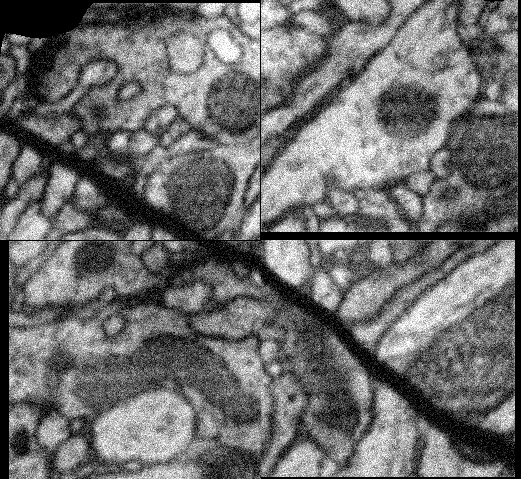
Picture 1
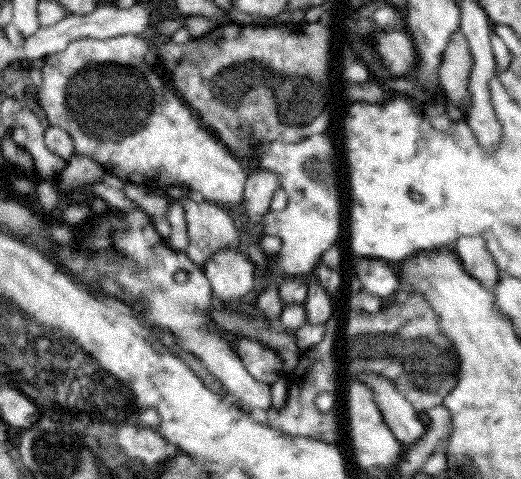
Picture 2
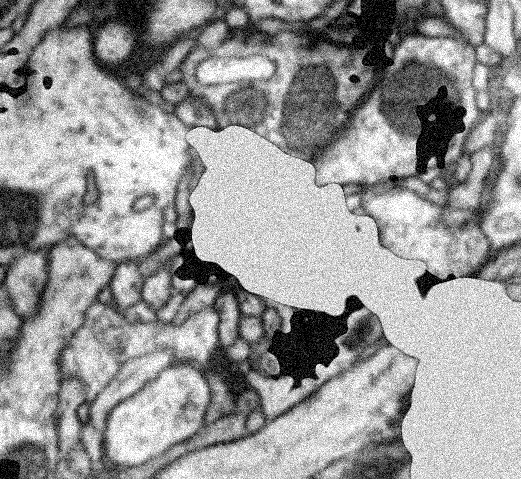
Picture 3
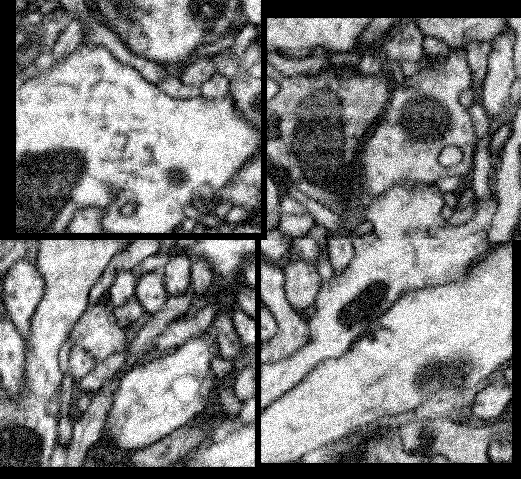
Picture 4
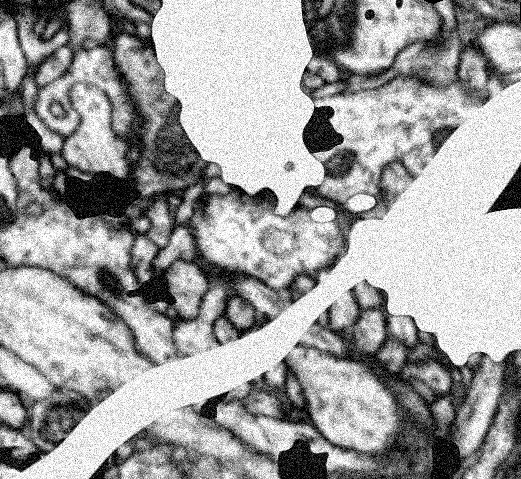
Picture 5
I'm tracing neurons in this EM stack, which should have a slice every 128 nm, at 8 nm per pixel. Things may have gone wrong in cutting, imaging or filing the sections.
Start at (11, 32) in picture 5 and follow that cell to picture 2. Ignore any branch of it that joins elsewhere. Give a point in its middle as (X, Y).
(24, 1)

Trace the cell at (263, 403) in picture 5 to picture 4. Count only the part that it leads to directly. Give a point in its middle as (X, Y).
(246, 385)

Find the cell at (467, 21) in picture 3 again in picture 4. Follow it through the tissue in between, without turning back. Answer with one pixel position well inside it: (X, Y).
(477, 52)

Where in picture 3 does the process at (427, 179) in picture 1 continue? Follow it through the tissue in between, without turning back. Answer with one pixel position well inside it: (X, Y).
(462, 167)

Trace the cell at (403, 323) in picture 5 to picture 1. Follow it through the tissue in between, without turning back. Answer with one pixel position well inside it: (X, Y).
(138, 235)

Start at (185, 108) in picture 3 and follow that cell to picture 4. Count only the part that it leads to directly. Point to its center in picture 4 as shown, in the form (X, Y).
(218, 88)

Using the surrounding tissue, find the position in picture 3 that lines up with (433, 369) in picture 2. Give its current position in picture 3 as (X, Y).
(70, 369)

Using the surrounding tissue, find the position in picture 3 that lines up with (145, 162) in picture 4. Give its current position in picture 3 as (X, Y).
(129, 169)

